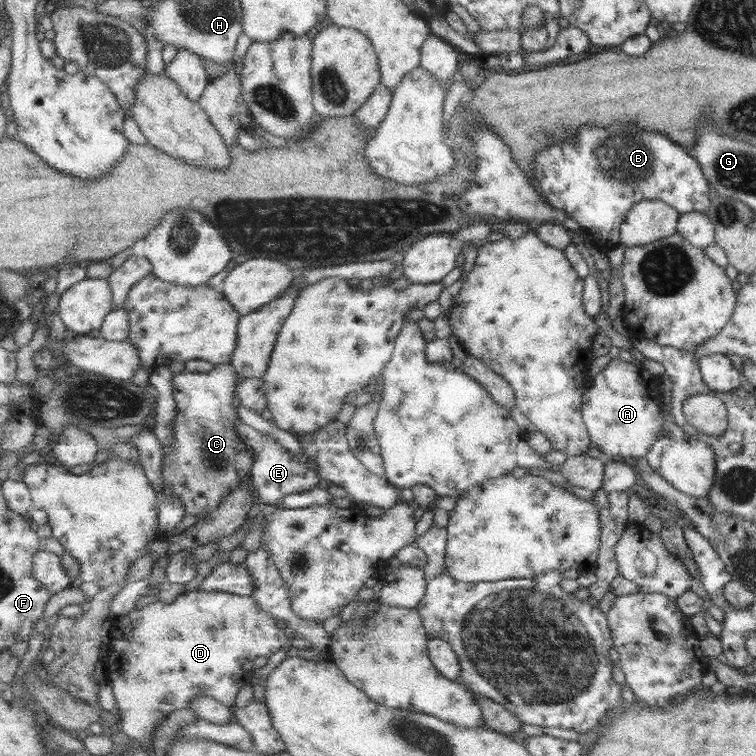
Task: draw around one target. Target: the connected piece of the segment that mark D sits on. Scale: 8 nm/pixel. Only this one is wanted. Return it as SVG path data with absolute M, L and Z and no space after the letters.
M198 588L194 591L181 593L178 598L172 603L160 602L160 600L141 609L133 609L126 616L120 616L113 618L112 623L107 634L109 641L108 646L108 660L106 660L106 678L112 681L114 685L115 696L119 702L119 708L121 709L121 720L124 726L124 732L129 738L135 738L137 744L142 744L146 747L152 747L155 738L155 730L157 726L160 726L164 720L166 720L174 710L180 710L180 708L190 708L190 703L198 696L214 696L217 700L222 701L224 704L231 707L236 704L238 700L238 694L242 692L242 688L253 684L253 669L254 660L258 656L265 656L269 658L272 654L280 652L288 641L291 639L291 632L278 628L278 618L274 618L272 614L262 610L258 600L253 596L240 596L238 594L232 594L230 592L206 592Z

